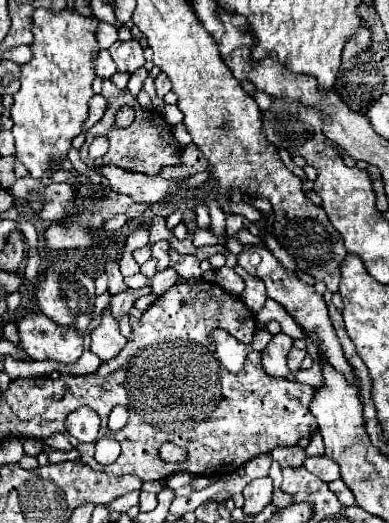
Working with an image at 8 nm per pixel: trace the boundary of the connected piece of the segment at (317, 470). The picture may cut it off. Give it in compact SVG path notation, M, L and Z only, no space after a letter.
M325 455L307 457L305 463L303 463L303 467L305 467L307 471L311 471L313 475L317 475L317 477L319 477L321 481L325 481L325 483L339 479L339 465L337 465L333 459L325 457Z

